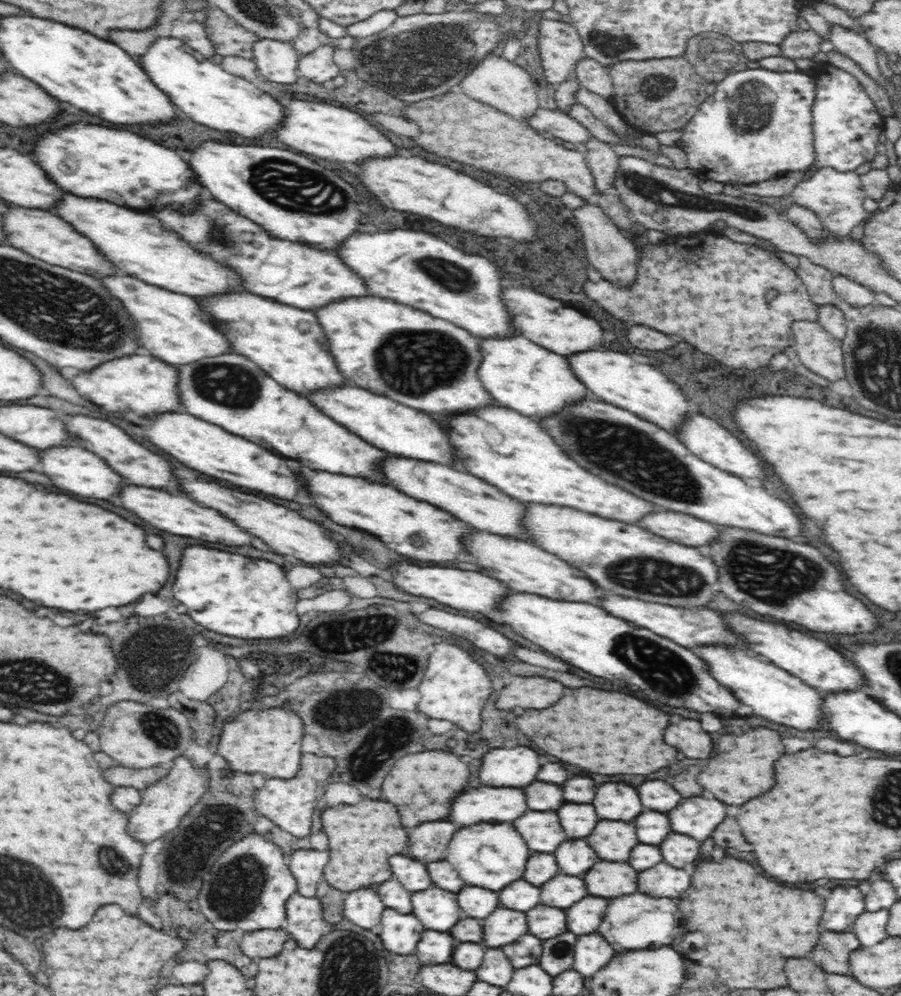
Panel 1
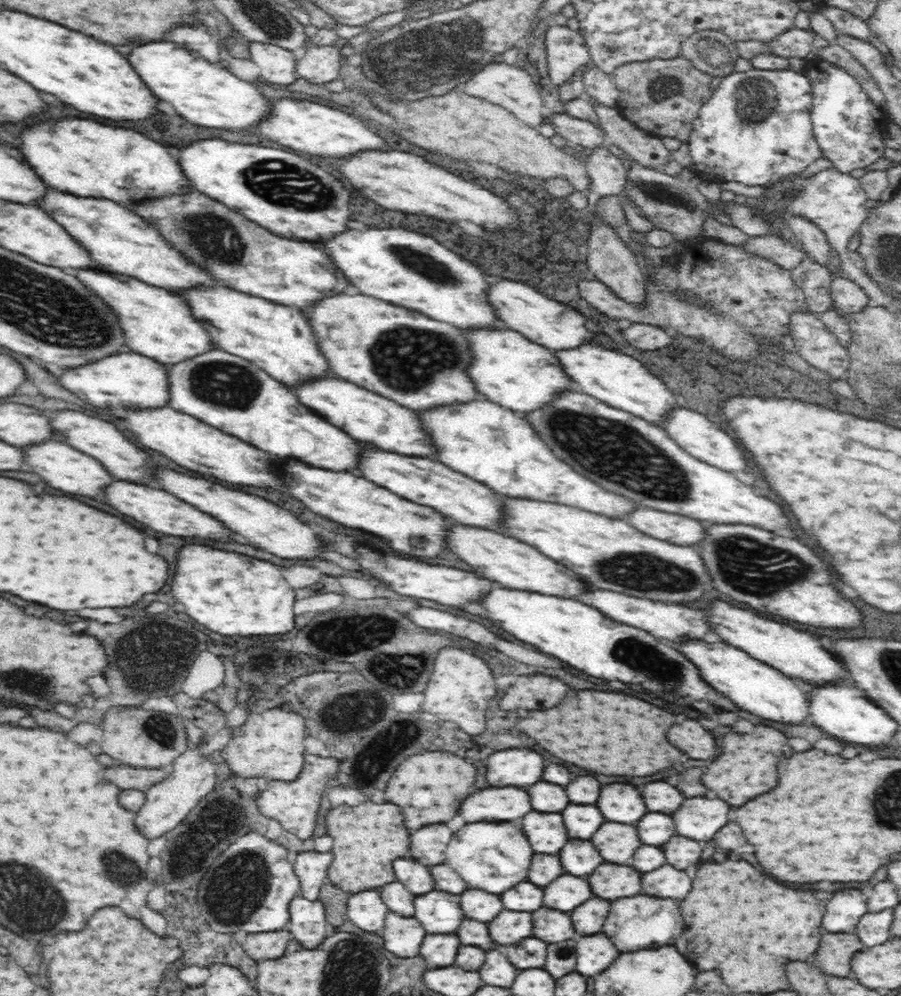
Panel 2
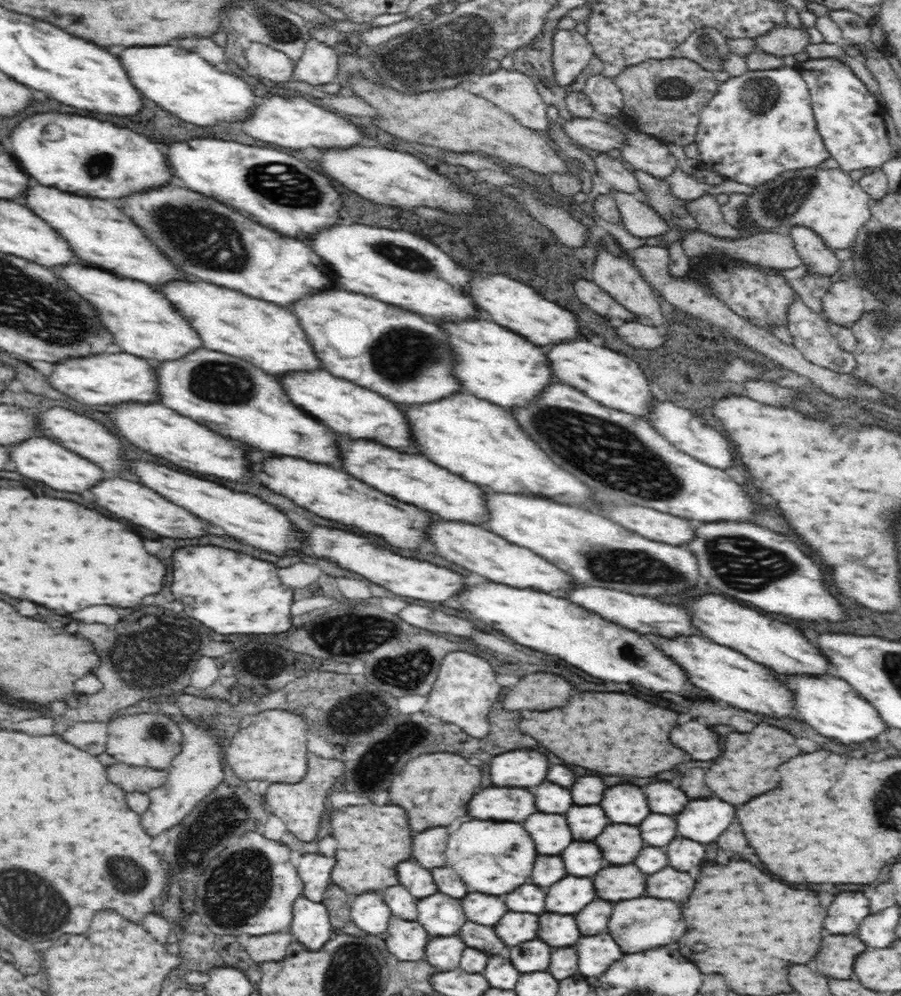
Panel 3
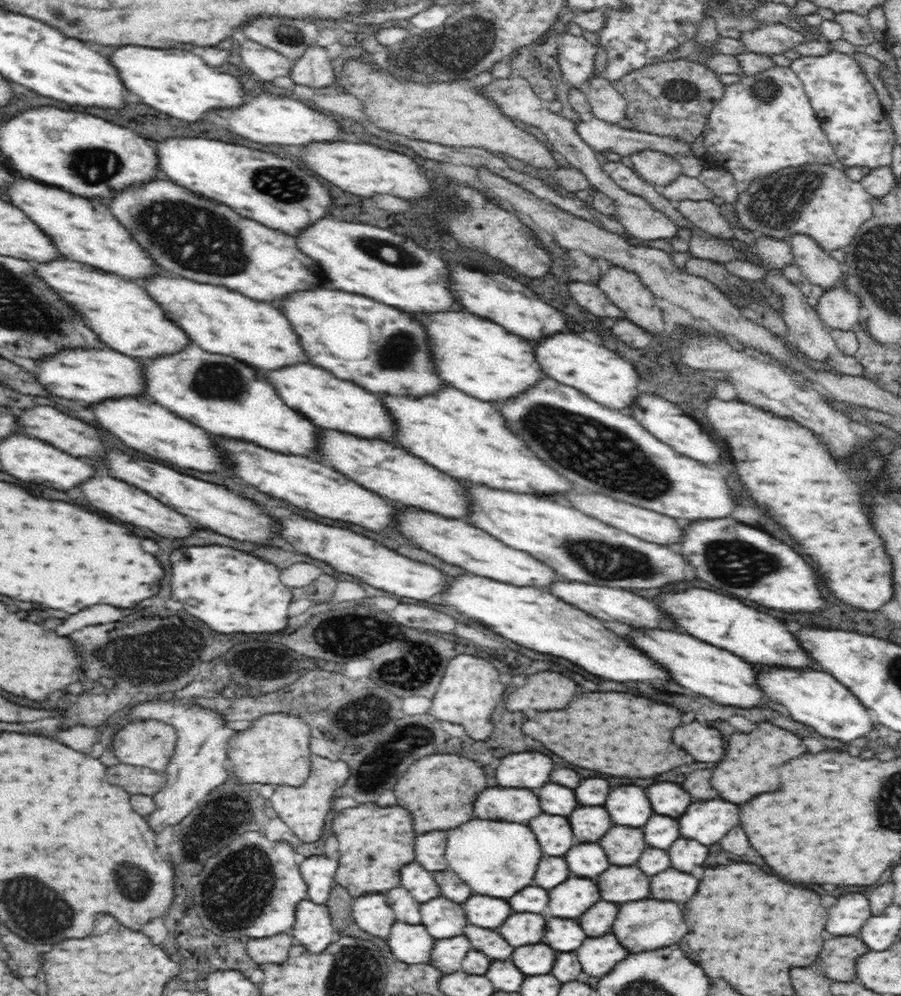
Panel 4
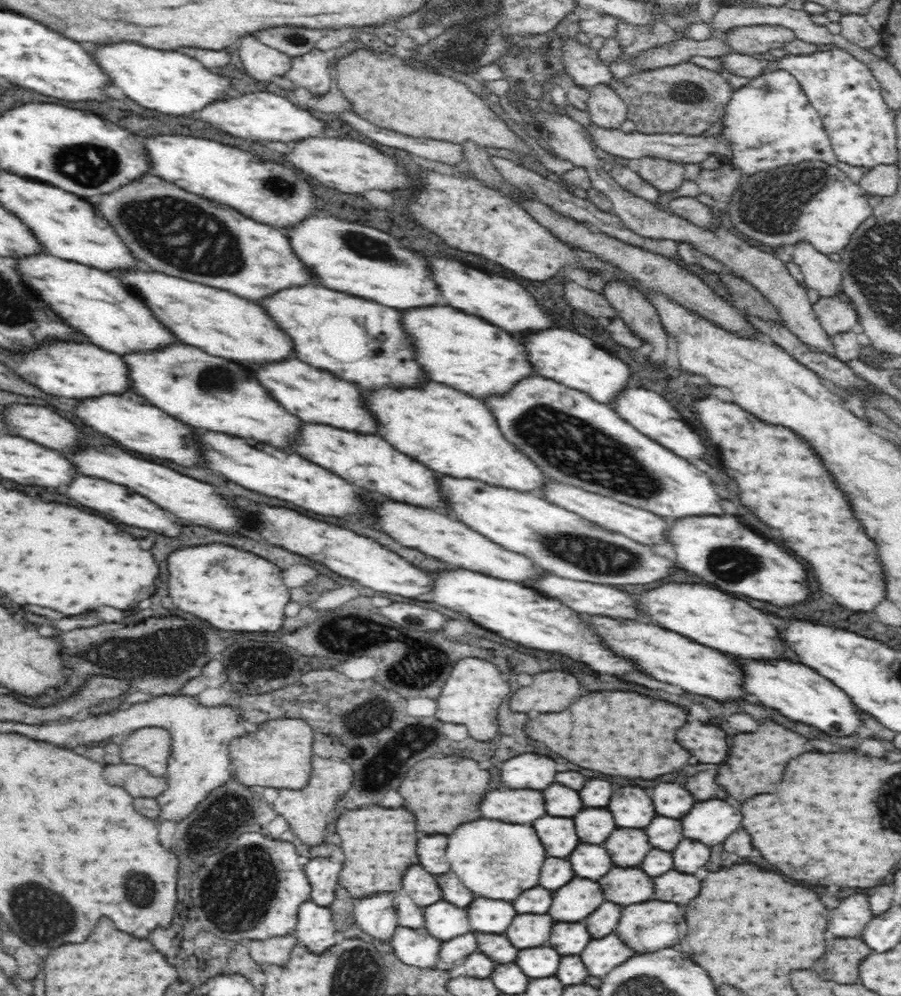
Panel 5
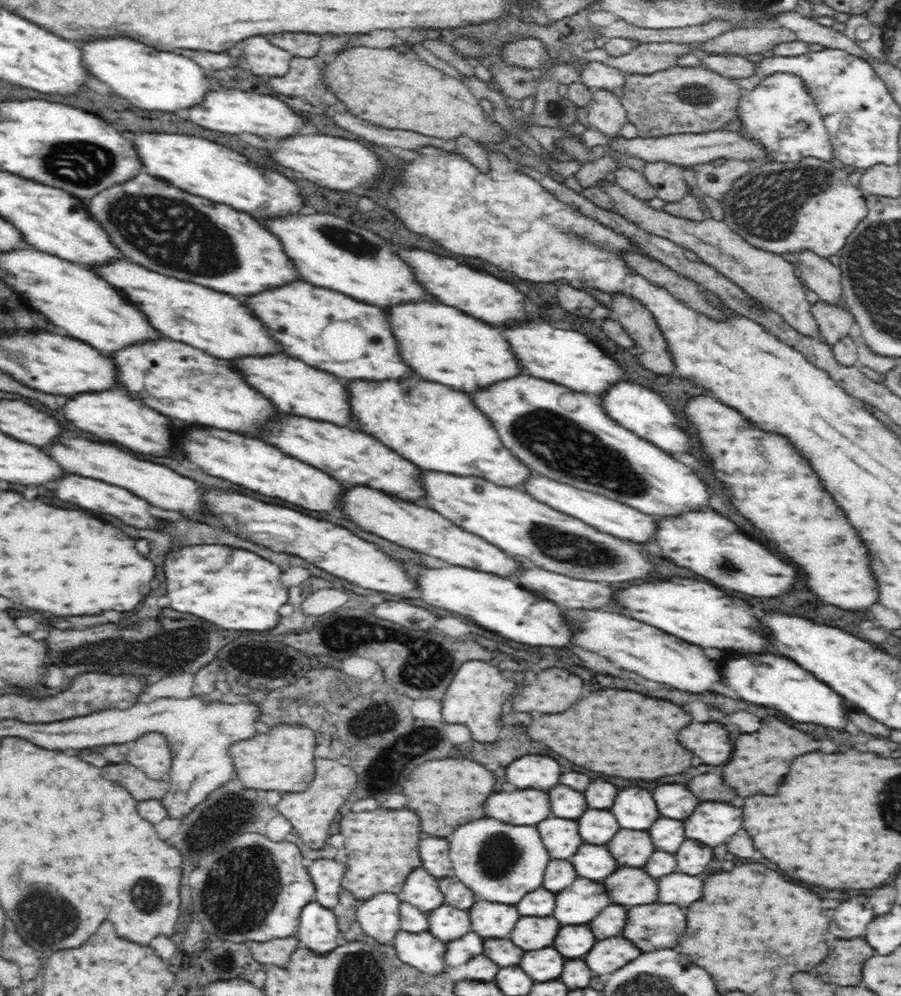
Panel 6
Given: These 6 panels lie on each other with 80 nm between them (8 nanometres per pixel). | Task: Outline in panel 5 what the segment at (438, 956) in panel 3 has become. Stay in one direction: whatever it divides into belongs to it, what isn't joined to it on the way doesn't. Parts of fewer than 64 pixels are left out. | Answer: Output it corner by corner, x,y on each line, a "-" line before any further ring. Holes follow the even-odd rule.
471,930
462,936
448,940
448,942
442,942
437,968
449,972
460,964
465,964
470,954
478,952
478,941
474,931

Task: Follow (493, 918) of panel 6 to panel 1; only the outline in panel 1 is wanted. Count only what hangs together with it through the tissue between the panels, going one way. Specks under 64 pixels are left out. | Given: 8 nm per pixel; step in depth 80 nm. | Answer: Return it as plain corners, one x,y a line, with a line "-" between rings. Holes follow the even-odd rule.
468,885
458,892
458,904
464,914
481,921
500,906
498,894
490,894
486,889

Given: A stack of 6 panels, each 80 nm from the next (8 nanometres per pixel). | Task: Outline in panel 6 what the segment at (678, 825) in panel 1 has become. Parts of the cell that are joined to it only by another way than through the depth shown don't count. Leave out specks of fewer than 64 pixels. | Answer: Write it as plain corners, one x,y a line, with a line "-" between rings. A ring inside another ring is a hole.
704,802
684,824
688,838
714,848
728,842
730,836
742,828
742,808
720,802

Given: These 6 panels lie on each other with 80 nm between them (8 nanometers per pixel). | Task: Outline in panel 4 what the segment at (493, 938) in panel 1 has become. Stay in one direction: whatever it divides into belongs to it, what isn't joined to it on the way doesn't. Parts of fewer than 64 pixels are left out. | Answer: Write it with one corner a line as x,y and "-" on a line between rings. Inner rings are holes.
514,912
498,932
515,948
540,944
546,936
546,920
544,913

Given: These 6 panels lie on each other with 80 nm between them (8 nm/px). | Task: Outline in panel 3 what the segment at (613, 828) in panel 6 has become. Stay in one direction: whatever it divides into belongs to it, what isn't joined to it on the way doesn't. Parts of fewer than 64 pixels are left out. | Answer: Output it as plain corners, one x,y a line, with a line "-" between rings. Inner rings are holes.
572,806
566,812
574,840
594,840
610,824
606,812
600,806

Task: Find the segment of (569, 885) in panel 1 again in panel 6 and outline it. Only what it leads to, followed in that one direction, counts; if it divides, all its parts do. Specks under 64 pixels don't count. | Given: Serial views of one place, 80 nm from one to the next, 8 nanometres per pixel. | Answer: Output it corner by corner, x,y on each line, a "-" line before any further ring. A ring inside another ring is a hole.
579,876
572,882
572,886
556,893
553,916
563,927
588,926
606,906
610,906
610,898
604,884

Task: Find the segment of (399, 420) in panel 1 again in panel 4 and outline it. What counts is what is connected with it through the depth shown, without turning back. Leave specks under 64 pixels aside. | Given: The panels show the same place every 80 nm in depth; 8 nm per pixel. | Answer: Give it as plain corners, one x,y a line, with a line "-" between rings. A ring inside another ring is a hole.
292,364
278,370
268,370
266,380
274,386
276,394
288,408
302,414
314,426
334,428
362,438
388,438
392,442
394,426
390,426
390,418
386,410
382,410
380,400
352,382
338,380
330,372
318,370
312,364

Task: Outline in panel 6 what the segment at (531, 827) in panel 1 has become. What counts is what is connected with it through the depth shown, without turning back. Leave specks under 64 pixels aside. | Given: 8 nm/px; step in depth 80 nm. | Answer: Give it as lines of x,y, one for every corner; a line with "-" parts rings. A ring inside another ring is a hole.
550,816
537,827
551,859
568,860
578,853
580,846
585,843
578,832
576,820

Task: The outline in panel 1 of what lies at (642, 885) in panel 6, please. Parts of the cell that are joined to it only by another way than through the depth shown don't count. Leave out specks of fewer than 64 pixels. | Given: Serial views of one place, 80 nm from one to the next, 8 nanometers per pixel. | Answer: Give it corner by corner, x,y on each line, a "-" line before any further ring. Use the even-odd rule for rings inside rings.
598,862
582,878
586,878
588,890
594,896
618,898
638,892
638,872
628,864

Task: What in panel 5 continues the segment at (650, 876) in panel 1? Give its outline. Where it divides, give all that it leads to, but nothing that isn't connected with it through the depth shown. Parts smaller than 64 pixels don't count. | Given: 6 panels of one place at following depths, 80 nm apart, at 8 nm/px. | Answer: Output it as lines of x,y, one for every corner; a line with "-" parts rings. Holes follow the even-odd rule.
676,870
660,876
656,882
656,900
688,904
700,894
700,880
692,874
680,874

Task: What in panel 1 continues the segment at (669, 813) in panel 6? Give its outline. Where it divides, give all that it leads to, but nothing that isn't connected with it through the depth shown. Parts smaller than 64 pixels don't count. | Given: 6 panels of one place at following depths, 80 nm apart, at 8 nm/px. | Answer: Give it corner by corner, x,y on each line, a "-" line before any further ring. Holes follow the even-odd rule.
652,780
652,782
644,782
638,792
642,794
642,804
644,808
648,810
658,810
658,812
670,812
674,810
682,796
672,788
668,786
666,782
662,780

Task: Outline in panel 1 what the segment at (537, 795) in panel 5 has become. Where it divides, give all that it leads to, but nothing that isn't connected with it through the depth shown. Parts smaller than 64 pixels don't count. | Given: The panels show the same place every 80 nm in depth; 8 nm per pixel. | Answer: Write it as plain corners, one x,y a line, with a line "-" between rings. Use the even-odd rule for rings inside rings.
480,788
462,794
450,820
462,826
478,822
512,822
528,810
526,796
520,788

